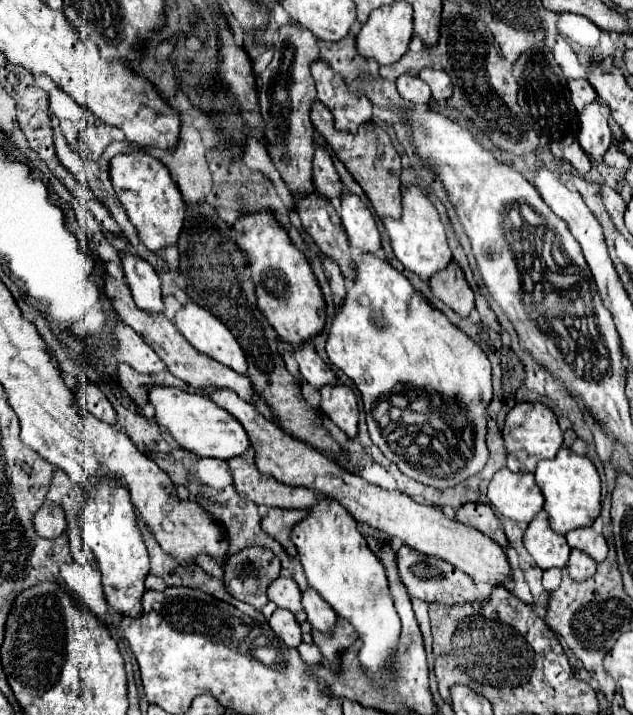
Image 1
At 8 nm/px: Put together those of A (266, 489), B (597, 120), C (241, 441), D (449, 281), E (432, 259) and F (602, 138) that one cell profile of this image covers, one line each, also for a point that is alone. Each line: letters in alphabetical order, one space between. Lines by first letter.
A
B F
C
D
E

